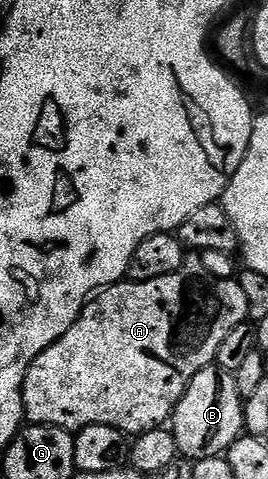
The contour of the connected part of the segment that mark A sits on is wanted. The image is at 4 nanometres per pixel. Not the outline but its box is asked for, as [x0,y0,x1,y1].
[22,265,248,437]

